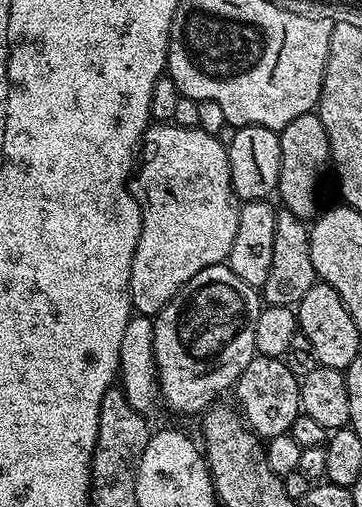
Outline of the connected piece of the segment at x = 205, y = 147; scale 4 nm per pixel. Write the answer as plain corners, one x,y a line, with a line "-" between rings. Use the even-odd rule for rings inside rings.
150,124
140,142
139,157
145,162
140,162
131,189
141,207
141,230
131,263
129,300
138,314
156,315
199,271
220,265
228,258
231,243
235,243
235,227
239,227
239,198
231,183
228,148
220,145
216,135
204,133
200,127

